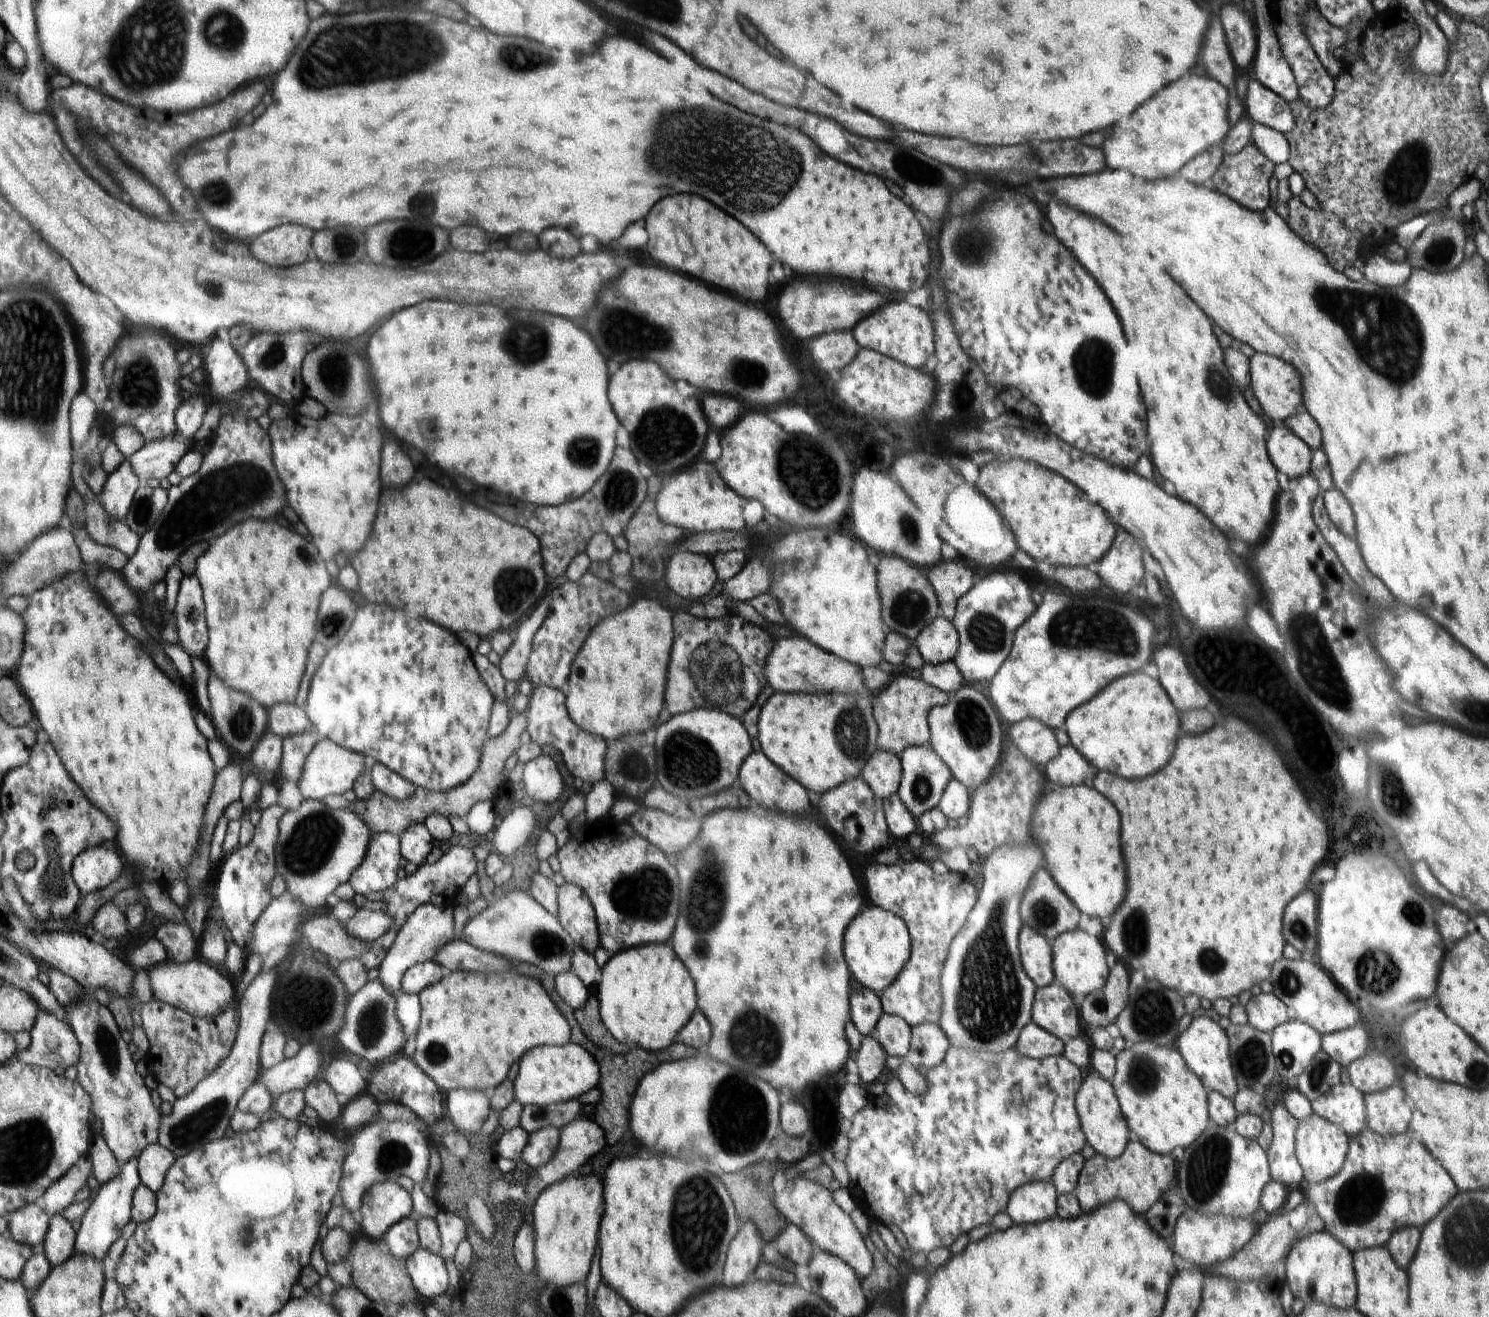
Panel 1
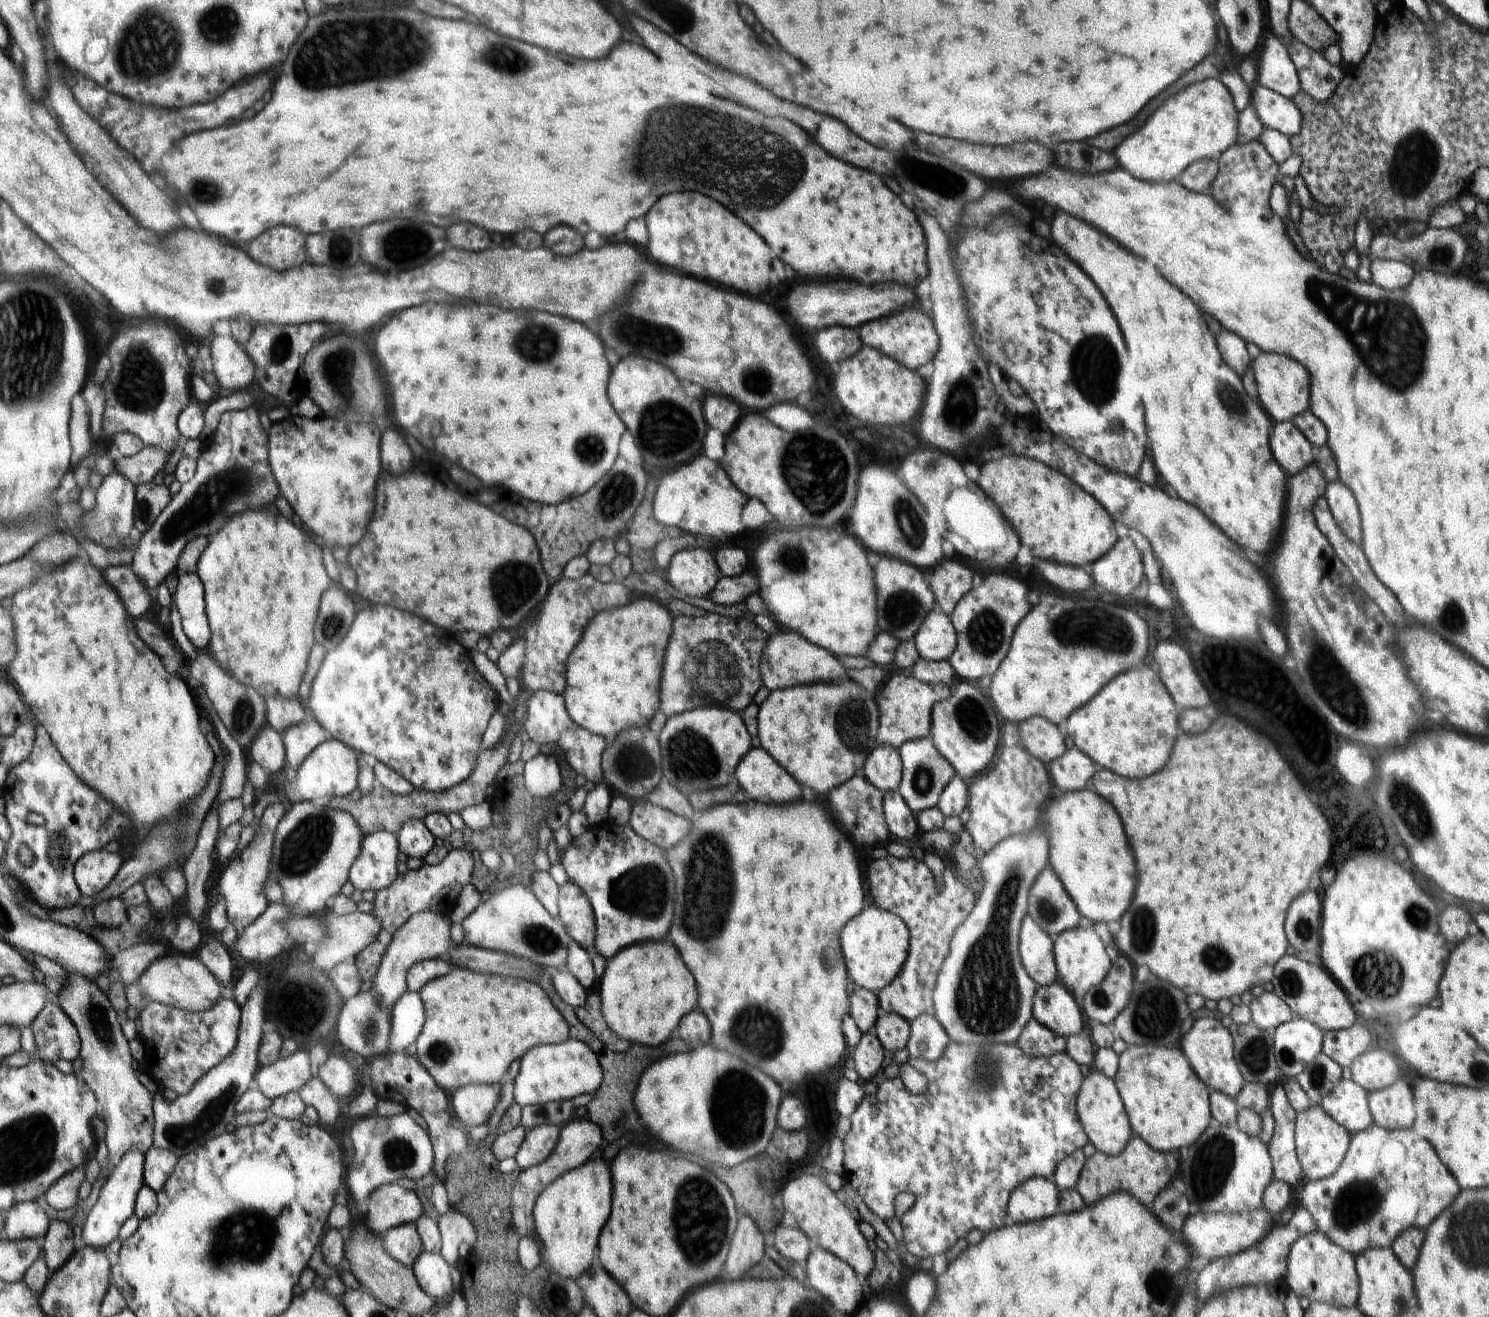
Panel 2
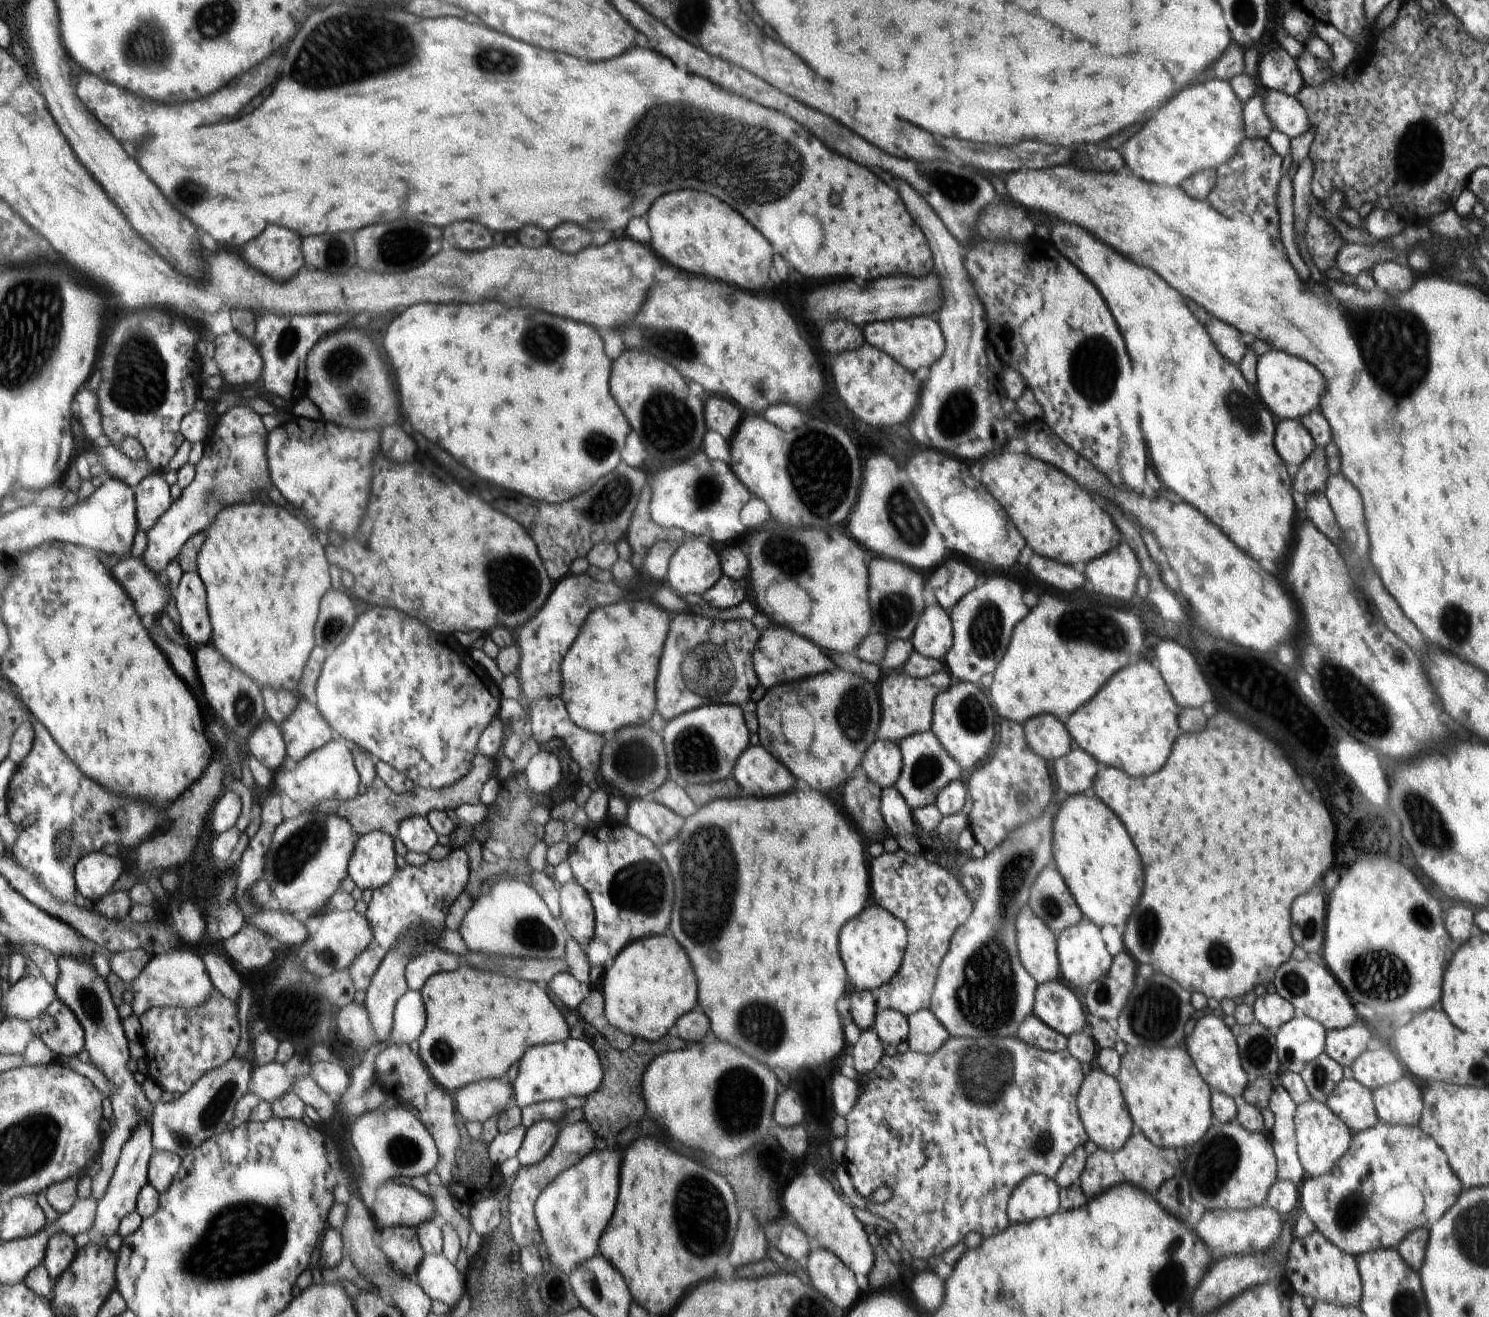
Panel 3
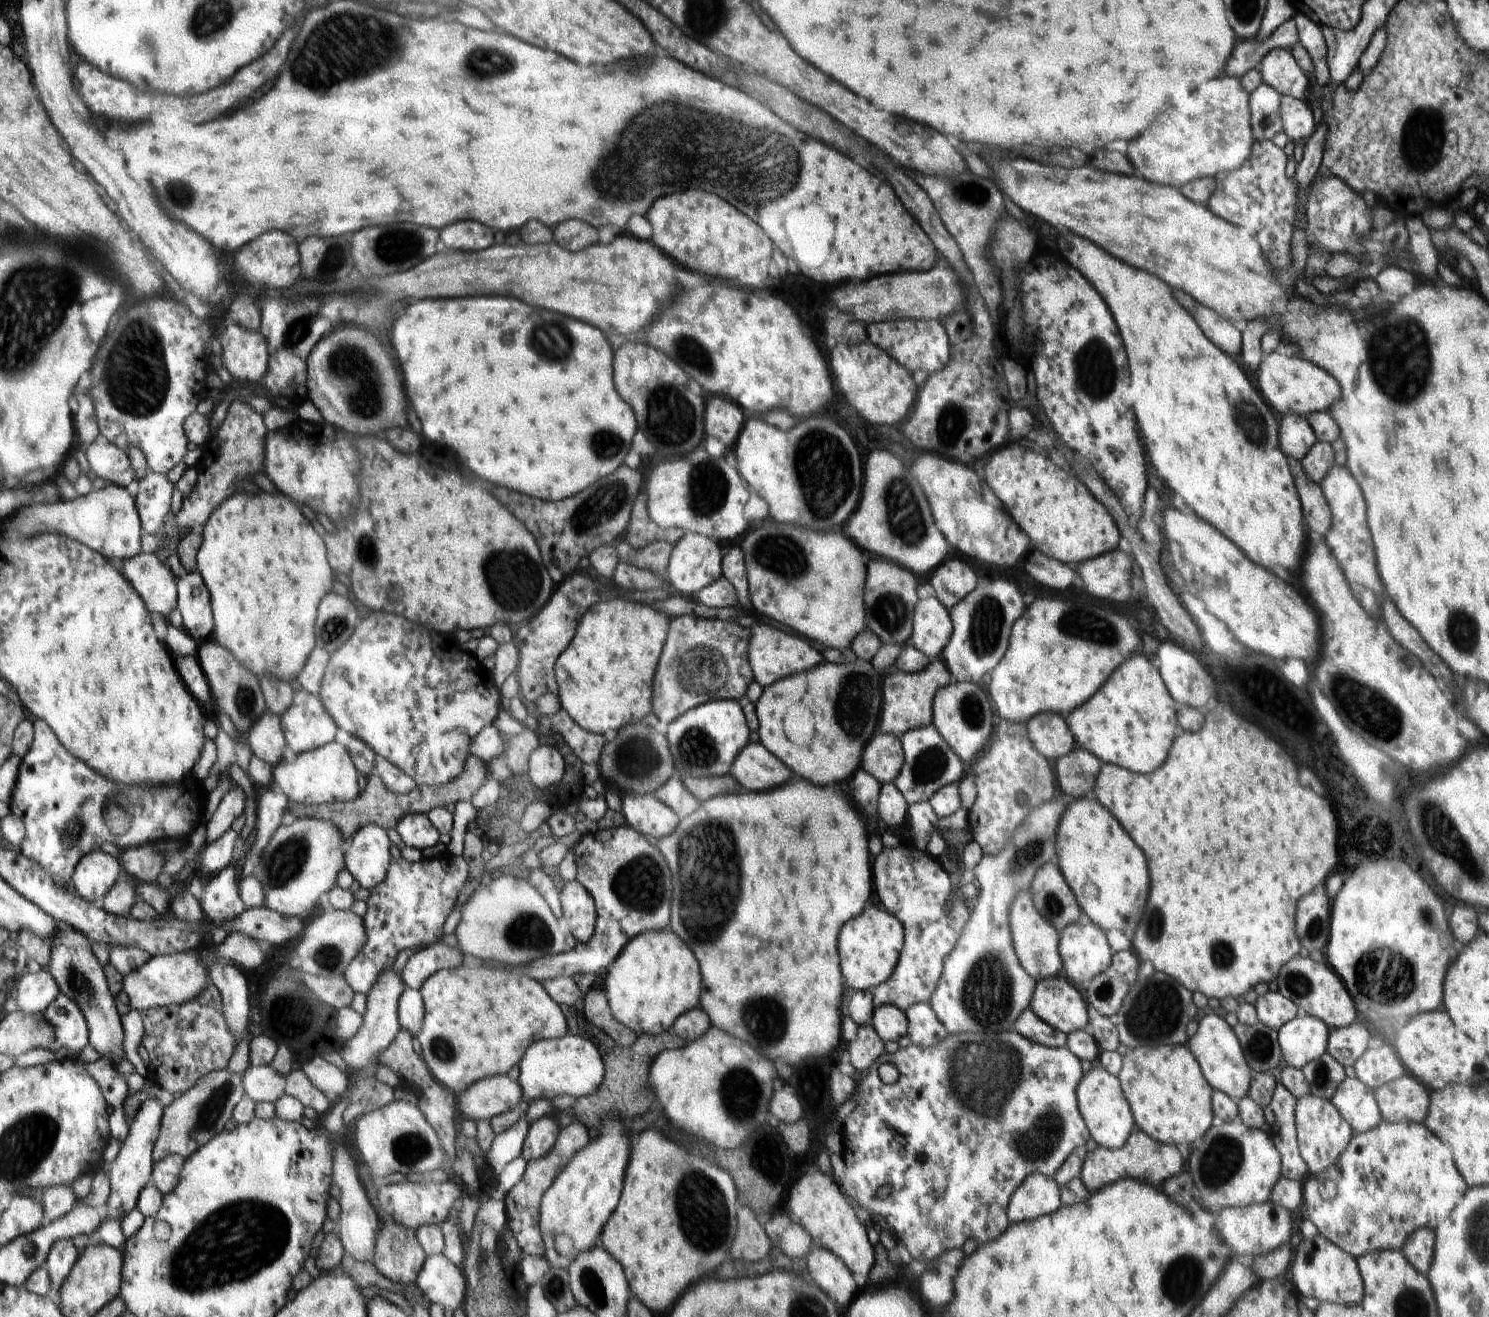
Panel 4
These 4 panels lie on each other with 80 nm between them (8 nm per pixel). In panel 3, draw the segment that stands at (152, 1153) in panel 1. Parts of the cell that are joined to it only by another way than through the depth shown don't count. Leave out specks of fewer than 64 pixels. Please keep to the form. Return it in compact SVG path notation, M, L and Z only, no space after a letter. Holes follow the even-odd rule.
M172 1150L153 1151L149 1160L149 1183L162 1193L170 1188L177 1172L180 1170L181 1157Z

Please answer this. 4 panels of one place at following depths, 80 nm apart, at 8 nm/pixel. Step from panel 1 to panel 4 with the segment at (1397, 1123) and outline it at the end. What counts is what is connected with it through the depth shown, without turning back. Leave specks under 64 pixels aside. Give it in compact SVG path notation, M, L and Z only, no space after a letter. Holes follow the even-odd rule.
M1406 1073L1375 1089L1375 1099L1383 1120L1391 1123L1422 1124L1429 1107L1429 1095L1424 1085Z

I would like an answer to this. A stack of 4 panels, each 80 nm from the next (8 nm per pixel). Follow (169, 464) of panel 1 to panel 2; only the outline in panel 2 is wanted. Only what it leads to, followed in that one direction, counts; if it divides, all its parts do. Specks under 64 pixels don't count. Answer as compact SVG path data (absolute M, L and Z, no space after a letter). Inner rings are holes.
M146 447L139 450L134 456L119 456L118 471L130 479L135 486L146 484L153 480L157 473L162 472L172 452Z

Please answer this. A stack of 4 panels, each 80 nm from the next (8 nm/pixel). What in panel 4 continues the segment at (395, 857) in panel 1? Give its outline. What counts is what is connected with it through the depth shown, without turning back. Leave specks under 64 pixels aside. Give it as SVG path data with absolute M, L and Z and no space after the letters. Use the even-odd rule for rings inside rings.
M373 824L362 827L348 839L346 864L362 888L372 890L386 878L393 860L390 854L392 845L386 830Z

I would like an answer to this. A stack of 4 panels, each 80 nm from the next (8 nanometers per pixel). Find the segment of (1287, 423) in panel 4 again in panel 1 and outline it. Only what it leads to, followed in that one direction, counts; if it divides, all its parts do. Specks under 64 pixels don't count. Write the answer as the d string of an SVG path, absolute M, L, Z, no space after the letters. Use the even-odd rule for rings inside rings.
M1275 424L1268 436L1267 451L1276 470L1289 479L1309 473L1313 451L1284 424Z

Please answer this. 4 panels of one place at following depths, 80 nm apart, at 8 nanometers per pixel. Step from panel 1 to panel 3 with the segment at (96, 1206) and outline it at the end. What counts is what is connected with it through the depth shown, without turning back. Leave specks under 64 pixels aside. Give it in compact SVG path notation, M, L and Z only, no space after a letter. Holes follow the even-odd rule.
M146 1123L133 1132L132 1138L121 1151L117 1171L109 1184L109 1191L104 1195L103 1201L99 1202L97 1219L92 1228L92 1230L101 1232L107 1239L118 1235L121 1220L128 1218L137 1210L137 1199L140 1196L141 1188L149 1183L149 1160L152 1158L154 1151L152 1136L152 1126Z

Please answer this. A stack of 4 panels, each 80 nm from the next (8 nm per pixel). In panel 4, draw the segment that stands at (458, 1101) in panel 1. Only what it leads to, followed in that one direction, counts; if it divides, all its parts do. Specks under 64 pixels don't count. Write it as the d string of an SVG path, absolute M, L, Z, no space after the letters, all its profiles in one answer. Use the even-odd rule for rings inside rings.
M494 1075L478 1080L460 1094L460 1114L470 1120L488 1120L509 1110L518 1110L522 1089L508 1075Z

